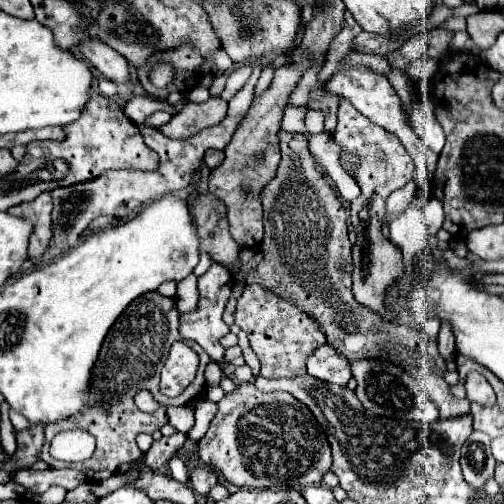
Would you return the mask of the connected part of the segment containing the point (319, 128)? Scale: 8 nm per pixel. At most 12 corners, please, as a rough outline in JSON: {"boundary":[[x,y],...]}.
{"boundary":[[309,110],[305,124],[309,132],[323,132],[325,114]]}

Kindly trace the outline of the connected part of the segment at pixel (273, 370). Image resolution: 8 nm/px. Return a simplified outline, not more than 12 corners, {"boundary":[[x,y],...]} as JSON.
{"boundary":[[245,286],[235,324],[261,376],[305,374],[327,342],[293,302]]}

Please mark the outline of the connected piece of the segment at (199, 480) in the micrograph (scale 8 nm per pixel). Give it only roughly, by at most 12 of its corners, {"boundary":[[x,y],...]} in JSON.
{"boundary":[[207,466],[189,472],[193,488],[207,496],[217,472]]}

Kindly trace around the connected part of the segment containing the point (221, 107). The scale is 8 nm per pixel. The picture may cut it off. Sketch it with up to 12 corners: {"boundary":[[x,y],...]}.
{"boundary":[[187,102],[159,130],[183,140],[221,122],[227,102]]}

